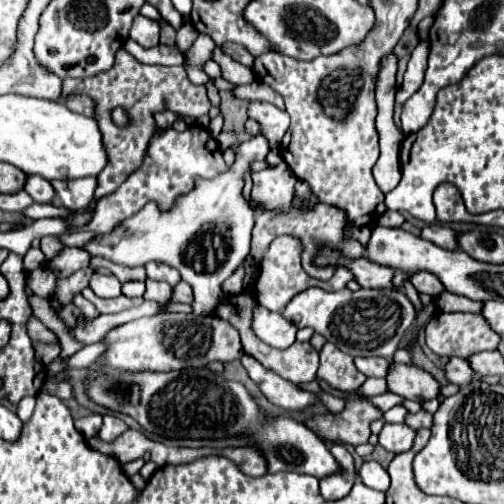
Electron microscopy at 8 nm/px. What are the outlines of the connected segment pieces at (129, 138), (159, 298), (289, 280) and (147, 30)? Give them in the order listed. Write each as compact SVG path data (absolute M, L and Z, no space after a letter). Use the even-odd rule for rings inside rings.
M119 48L115 56L115 68L111 72L105 72L103 76L87 78L87 80L75 80L75 78L65 78L63 80L63 92L61 100L65 102L69 94L85 94L95 102L95 120L99 124L101 136L103 136L103 146L107 152L107 166L99 172L97 176L97 188L93 194L93 204L111 192L119 188L127 180L131 172L135 172L145 156L147 142L153 136L153 114L163 112L163 110L175 110L179 114L199 118L205 116L211 110L207 90L203 86L195 86L189 82L185 68L181 66L147 66L137 62L125 48ZM113 108L125 108L125 114L129 118L129 124L125 128L113 126L111 110Z
M147 278L147 292L145 292L143 298L145 300L155 300L159 304L165 304L165 302L169 302L171 292L173 292L173 288L167 282L157 282L157 280Z
M279 236L273 240L271 248L265 252L263 256L263 268L261 268L261 276L259 276L259 304L265 306L271 312L283 312L283 308L291 302L293 296L297 296L299 292L307 290L307 288L321 288L327 292L337 292L341 288L345 288L345 284L351 278L351 272L347 272L345 268L339 268L335 272L335 276L329 282L321 282L315 280L311 276L307 276L301 268L301 256L299 256L301 248L299 248L299 240L293 240L291 236Z
M137 16L133 20L129 38L135 40L137 44L141 44L143 48L153 48L159 44L160 25L157 21L145 18L145 16Z

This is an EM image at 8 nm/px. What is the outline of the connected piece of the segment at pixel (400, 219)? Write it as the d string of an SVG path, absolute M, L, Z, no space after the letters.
M391 210L384 212L378 219L378 225L385 227L400 227L404 222L405 218L399 212L391 212Z

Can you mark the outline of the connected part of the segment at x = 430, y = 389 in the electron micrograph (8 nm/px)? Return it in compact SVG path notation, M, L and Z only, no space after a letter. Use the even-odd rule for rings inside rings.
M391 362L387 372L387 390L409 400L431 400L439 396L439 382L413 364Z

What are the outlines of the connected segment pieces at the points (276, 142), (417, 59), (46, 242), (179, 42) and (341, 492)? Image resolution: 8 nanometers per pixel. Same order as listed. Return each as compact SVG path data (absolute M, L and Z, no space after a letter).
M255 102L249 104L249 118L259 122L261 126L261 136L267 138L271 148L279 148L281 140L289 128L289 116L287 112L271 106L271 104L263 104L263 102Z
M419 40L417 48L411 54L411 60L405 72L405 80L397 88L397 104L407 102L421 88L425 70L427 70L427 58L429 58L429 40Z
M47 236L47 238L41 238L41 250L43 250L47 262L53 260L53 258L61 252L63 246L65 246L65 244L59 240L59 236Z
M185 22L181 28L176 31L176 47L181 53L185 54L193 46L193 24Z
M335 444L335 450L331 450L331 454L339 462L339 472L319 480L321 496L325 500L339 500L351 492L351 488L357 480L357 472L355 472L353 456L347 452L347 448L343 444Z

